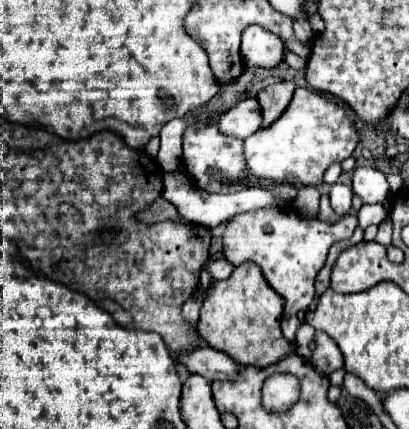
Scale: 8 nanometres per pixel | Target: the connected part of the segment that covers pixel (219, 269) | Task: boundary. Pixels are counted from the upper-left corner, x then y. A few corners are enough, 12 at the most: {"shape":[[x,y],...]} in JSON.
{"shape":[[228,260],[208,264],[214,280],[230,278],[234,266]]}

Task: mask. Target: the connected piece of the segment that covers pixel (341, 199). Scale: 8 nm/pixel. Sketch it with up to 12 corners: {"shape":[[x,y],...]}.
{"shape":[[332,184],[330,204],[338,216],[352,208],[352,188]]}

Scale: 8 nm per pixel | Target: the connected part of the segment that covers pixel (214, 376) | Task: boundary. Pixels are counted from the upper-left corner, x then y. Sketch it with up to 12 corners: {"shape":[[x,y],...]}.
{"shape":[[214,348],[180,356],[190,374],[208,382],[238,374],[238,364]]}

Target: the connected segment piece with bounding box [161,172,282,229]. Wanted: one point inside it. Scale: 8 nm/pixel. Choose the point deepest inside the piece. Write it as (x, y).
(203, 208)

